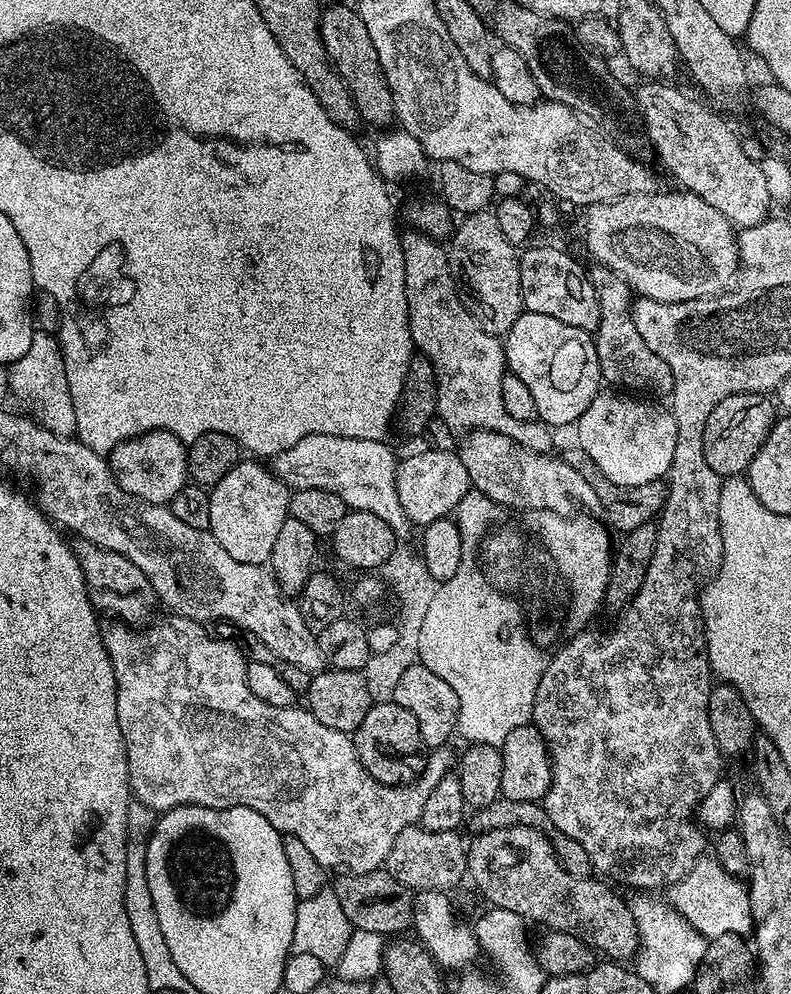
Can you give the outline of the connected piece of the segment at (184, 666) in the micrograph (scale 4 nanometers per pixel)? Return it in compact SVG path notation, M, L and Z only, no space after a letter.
M164 614L160 621L149 623L144 627L129 626L123 622L112 622L112 625L103 629L104 645L110 654L110 662L114 666L116 679L116 705L118 706L118 726L122 730L122 738L126 746L128 759L128 787L131 795L137 801L150 806L157 814L168 812L171 808L181 808L187 804L202 806L203 808L233 808L246 806L250 810L258 810L270 826L274 826L283 835L294 835L300 838L321 866L336 874L366 874L377 871L387 861L390 846L394 846L394 838L402 834L402 830L413 827L419 821L426 798L438 786L444 776L449 775L454 768L454 756L448 753L447 747L435 749L432 756L423 761L422 771L411 784L397 786L394 784L379 784L372 775L365 770L356 753L356 741L349 733L330 730L330 726L322 726L318 718L309 712L307 707L279 708L262 702L262 698L254 698L250 686L246 686L246 670L249 661L243 651L235 643L228 640L219 640L207 632L205 625L199 620L191 620L185 616Z

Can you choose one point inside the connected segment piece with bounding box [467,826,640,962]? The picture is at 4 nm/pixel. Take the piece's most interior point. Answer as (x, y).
(516, 868)

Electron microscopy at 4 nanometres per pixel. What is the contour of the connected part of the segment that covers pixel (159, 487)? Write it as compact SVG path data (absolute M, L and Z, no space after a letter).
M150 431L146 435L120 443L108 461L116 480L127 493L151 504L167 505L188 482L187 445L168 431Z

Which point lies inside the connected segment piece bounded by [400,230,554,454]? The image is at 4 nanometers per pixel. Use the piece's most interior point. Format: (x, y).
(469, 365)

